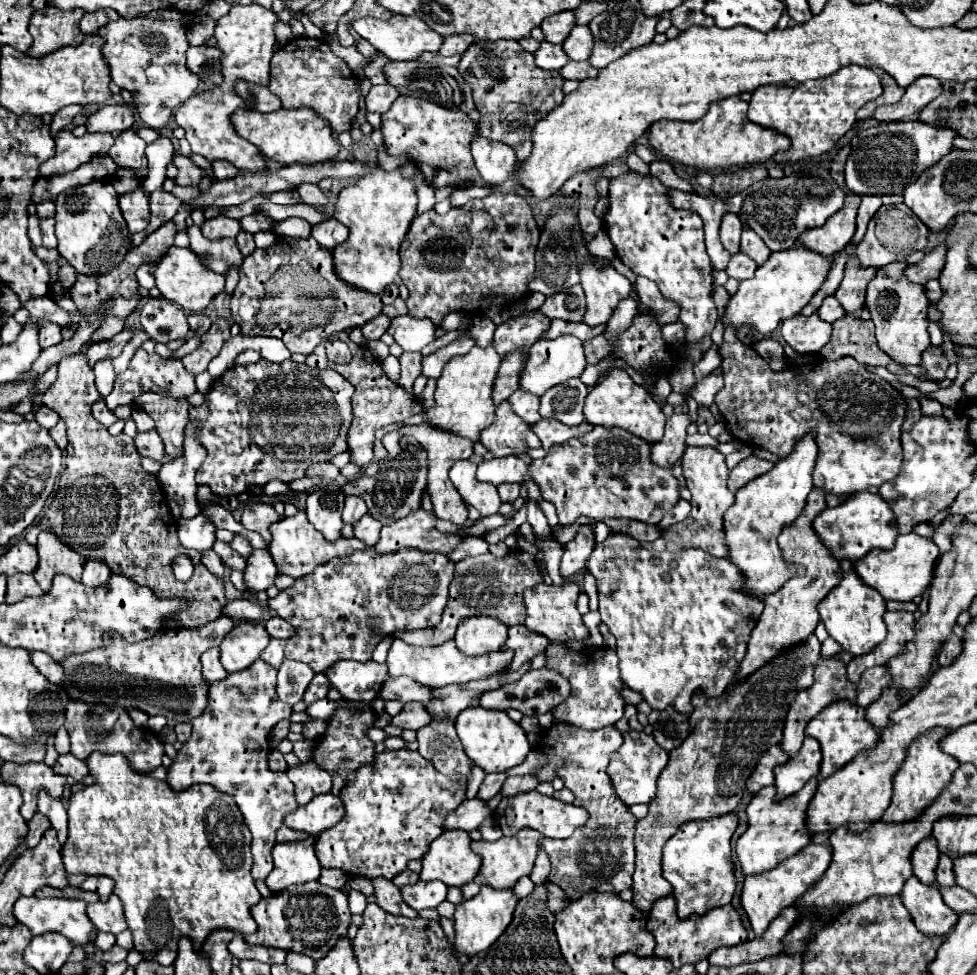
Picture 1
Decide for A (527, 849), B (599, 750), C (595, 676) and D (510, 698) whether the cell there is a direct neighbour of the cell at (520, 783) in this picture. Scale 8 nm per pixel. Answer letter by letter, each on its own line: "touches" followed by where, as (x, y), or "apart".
A: apart
B: touches (535, 777)
C: apart
D: apart

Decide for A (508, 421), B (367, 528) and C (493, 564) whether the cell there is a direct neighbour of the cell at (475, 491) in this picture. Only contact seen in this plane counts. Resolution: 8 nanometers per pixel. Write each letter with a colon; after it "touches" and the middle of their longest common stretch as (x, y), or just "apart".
A: apart
B: apart
C: apart

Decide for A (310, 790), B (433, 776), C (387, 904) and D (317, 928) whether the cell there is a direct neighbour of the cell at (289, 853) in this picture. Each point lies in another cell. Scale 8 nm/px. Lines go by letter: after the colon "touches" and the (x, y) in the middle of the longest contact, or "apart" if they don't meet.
A: apart
B: touches (315, 854)
C: apart
D: touches (294, 884)

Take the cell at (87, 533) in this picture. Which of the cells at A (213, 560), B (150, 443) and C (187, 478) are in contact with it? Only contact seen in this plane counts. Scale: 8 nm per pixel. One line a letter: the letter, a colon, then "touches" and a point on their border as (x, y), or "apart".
A: touches (211, 572)
B: touches (135, 448)
C: touches (161, 488)

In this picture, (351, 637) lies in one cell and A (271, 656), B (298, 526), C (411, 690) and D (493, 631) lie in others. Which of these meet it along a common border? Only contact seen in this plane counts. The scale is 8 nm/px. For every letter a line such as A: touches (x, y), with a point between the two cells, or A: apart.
A: touches (284, 649)
B: touches (330, 561)
C: apart
D: apart

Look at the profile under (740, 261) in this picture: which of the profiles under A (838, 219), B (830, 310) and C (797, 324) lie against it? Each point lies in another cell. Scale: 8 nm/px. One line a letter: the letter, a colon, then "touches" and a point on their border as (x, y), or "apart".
A: apart
B: apart
C: apart

